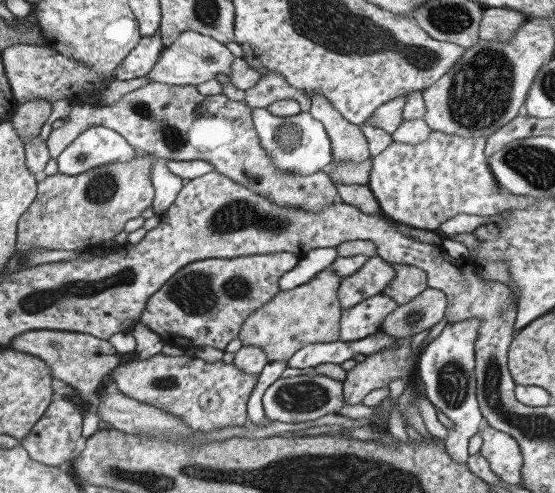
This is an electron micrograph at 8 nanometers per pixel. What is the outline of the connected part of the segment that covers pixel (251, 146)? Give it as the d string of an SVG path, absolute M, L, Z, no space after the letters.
M150 82L136 90L127 92L112 104L106 105L100 102L98 107L83 103L74 104L70 113L62 118L65 120L62 126L50 131L45 145L49 158L55 159L82 131L88 127L100 125L111 128L123 136L123 139L138 154L152 155L159 161L205 160L211 164L214 172L231 178L250 189L254 194L265 196L266 200L278 206L317 212L323 210L327 204L334 204L335 201L341 202L336 187L329 179L327 170L318 171L308 176L300 176L286 170L277 170L259 143L257 132L250 119L250 112L251 108L248 108L243 102L230 100L222 93L204 96L196 90L195 85L176 86L175 84Z

